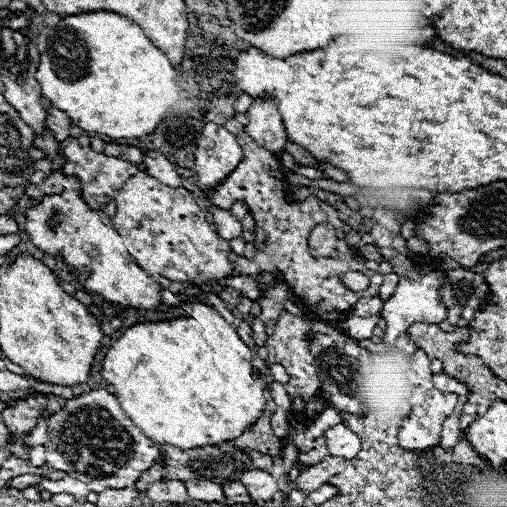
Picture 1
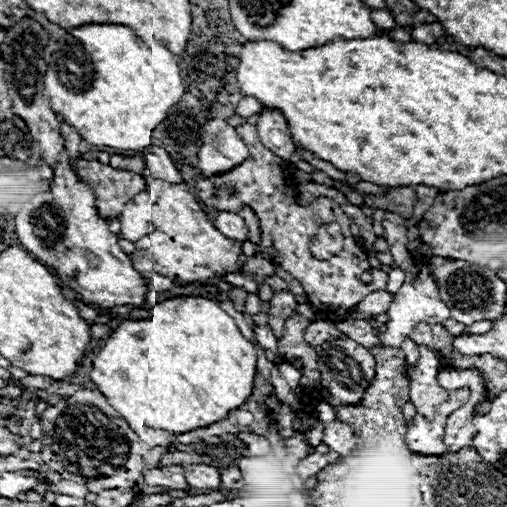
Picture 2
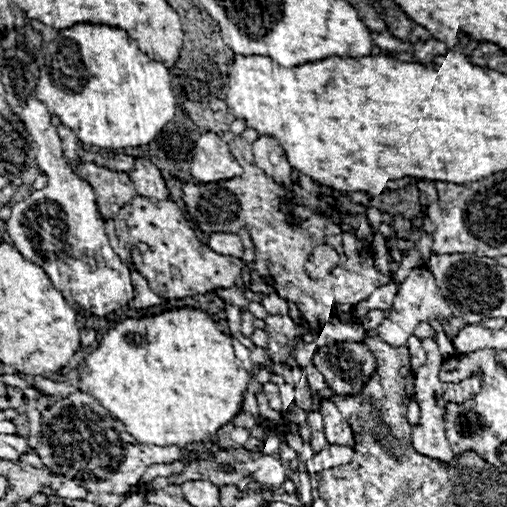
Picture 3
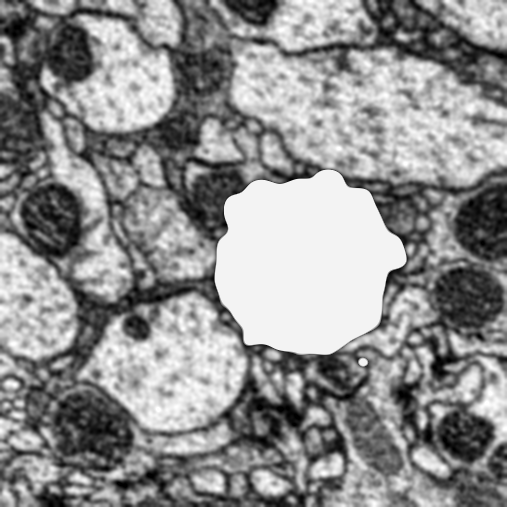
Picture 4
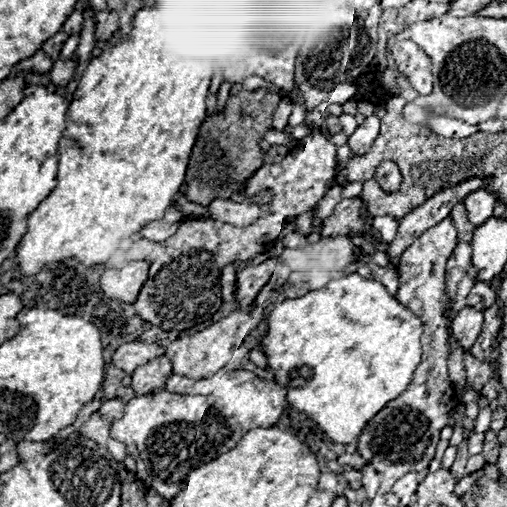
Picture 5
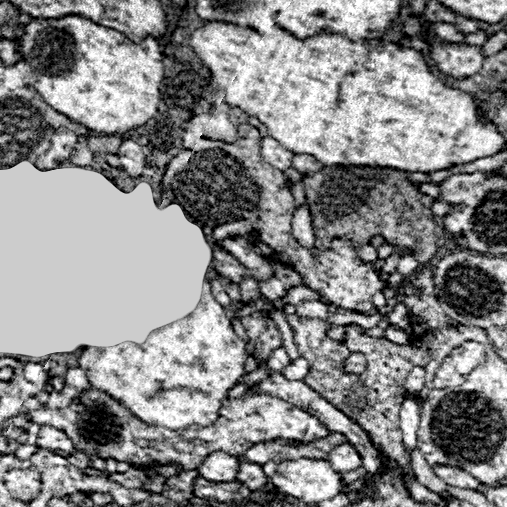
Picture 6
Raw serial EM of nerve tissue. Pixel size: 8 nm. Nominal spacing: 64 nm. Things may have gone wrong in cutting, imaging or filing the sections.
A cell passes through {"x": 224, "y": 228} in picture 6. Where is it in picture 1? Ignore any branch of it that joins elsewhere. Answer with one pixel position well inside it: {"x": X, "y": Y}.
{"x": 227, "y": 227}

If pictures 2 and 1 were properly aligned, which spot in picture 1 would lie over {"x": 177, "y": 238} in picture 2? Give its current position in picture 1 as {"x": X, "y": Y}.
{"x": 170, "y": 239}

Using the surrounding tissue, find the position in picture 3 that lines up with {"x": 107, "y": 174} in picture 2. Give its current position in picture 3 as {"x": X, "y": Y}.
{"x": 102, "y": 176}

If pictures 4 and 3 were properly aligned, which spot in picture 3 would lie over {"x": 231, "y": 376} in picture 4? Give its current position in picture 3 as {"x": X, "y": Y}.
{"x": 226, "y": 386}

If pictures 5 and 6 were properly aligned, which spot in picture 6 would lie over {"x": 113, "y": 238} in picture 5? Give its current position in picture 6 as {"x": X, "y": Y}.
{"x": 255, "y": 107}

